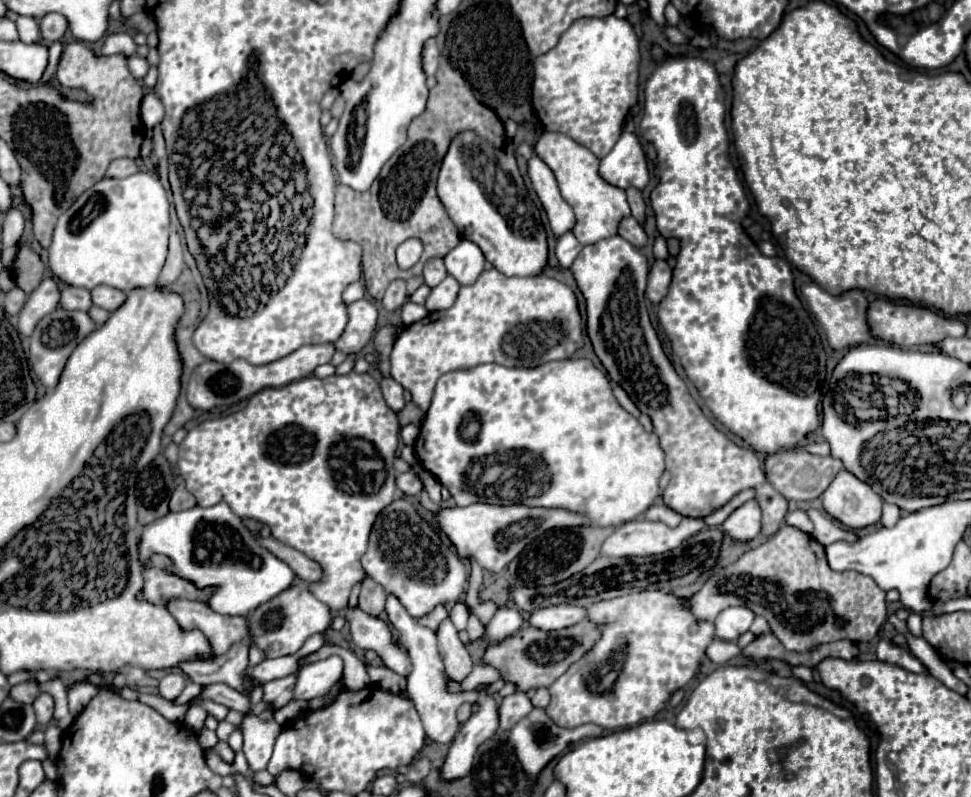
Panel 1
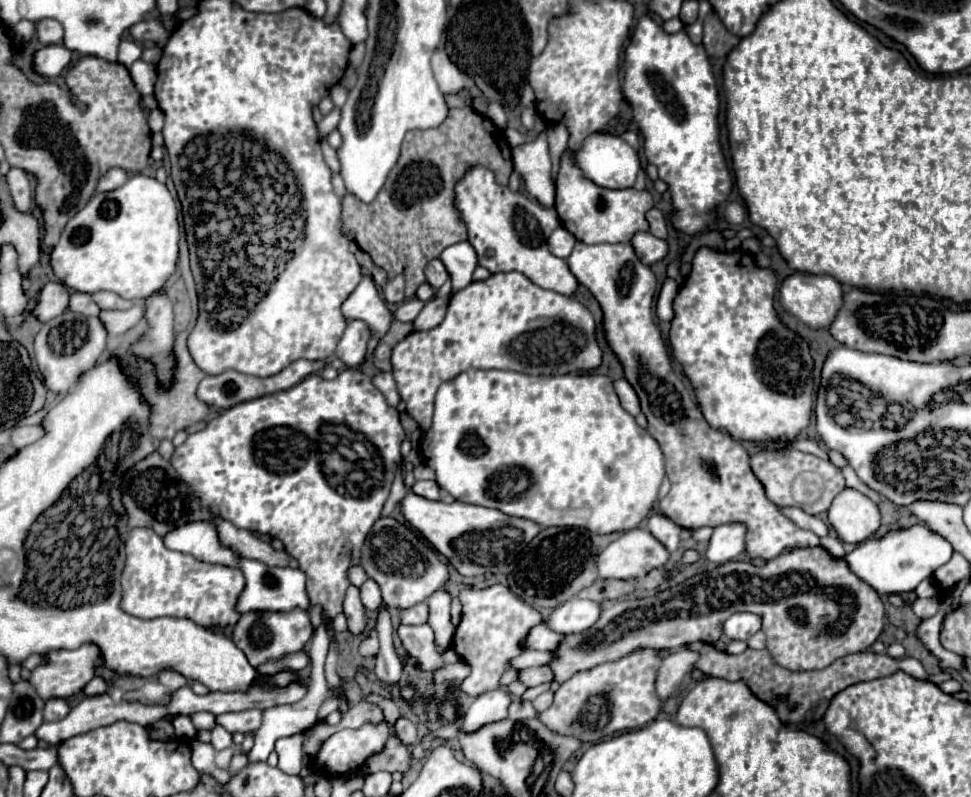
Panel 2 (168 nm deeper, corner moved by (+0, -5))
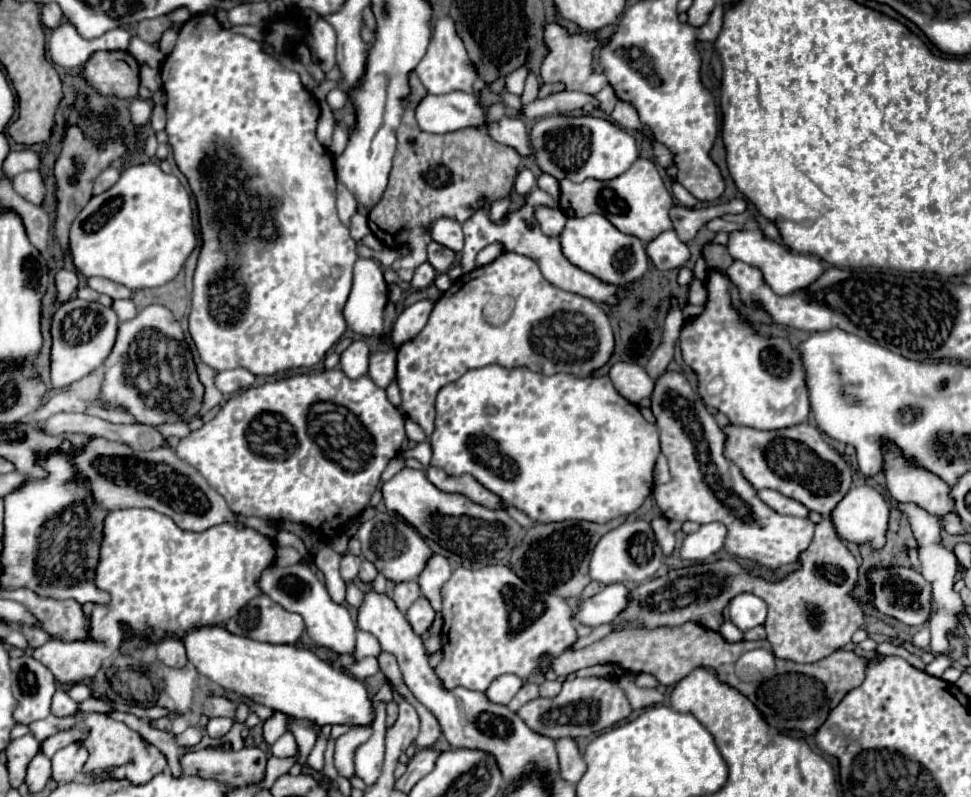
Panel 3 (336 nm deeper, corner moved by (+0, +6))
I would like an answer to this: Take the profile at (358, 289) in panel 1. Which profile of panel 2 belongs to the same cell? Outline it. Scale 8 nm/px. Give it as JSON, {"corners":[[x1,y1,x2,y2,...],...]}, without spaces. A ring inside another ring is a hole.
{"corners":[[363,276,359,286,349,294,349,298,343,302,343,316,347,320,359,318,369,324,371,328,371,342,368,342,366,359,369,359,379,342,379,338,389,330,391,314,385,306,385,300,379,294,379,288,375,286,371,276]]}

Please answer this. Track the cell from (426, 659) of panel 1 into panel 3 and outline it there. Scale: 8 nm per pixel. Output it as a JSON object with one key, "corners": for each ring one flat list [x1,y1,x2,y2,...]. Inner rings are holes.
{"corners":[[421,595,421,597,407,609,405,617,407,617,407,621,411,623,413,631,415,631,417,635,423,635,423,633,431,627,433,619,435,619,435,611,433,611,429,599]]}

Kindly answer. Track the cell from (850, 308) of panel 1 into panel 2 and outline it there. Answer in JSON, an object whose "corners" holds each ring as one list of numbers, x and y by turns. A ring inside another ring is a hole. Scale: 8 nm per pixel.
{"corners":[[793,274,789,276,781,288,779,288,779,298,781,298,781,304,785,306,785,310,789,314,793,314,795,318,799,318,801,322,805,322,809,328,813,330,829,330,831,328,831,322,835,320,837,312,841,310,843,306,843,286,831,278,831,276,813,276,813,274]]}

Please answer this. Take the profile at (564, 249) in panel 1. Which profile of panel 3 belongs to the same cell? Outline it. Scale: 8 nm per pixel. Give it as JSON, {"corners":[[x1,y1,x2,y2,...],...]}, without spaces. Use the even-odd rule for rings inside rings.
{"corners":[[535,207,535,219,541,227,541,231,545,235,559,235,561,233,561,227,565,225,565,213,561,209,551,209,551,207]]}

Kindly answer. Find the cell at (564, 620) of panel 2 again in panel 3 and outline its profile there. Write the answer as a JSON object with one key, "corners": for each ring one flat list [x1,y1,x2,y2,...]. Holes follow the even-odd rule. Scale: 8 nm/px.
{"corners":[[621,583,603,587,595,597,585,599,581,607,577,607,577,621,589,627,597,627,603,623,613,623,619,613,623,613,629,605,629,589]]}

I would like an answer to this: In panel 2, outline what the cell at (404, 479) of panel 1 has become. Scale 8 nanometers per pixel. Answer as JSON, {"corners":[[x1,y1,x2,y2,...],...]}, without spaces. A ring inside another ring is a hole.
{"corners":[[425,480,425,482,415,482,411,492,423,496,423,498,429,498,429,500,439,500,441,496,441,488,437,486,437,482,431,482,431,480]]}

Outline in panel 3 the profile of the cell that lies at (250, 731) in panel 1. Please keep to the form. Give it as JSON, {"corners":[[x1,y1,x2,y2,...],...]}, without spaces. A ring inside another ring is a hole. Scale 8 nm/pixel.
{"corners":[[283,733,271,747,275,757,295,757,297,755,297,745,291,733]]}

